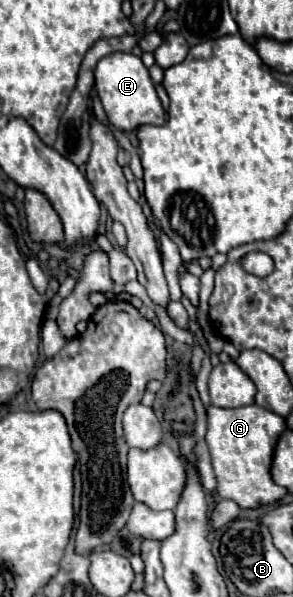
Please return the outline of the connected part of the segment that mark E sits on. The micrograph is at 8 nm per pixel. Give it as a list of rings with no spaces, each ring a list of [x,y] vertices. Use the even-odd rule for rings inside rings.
[[[117,52],[101,58],[101,62],[95,68],[95,88],[99,92],[105,114],[115,128],[123,132],[131,132],[143,124],[153,124],[153,126],[165,124],[165,112],[151,82],[149,70],[135,54]]]

